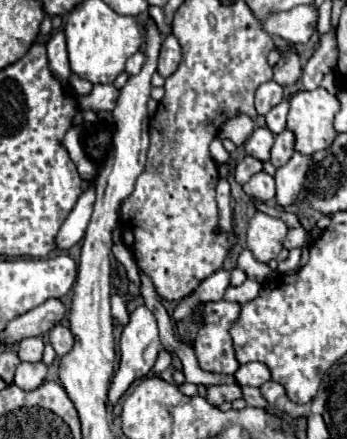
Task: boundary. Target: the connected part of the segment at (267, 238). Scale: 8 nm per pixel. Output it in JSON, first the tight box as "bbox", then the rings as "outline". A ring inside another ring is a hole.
{"bbox":[248,213,288,263],"outline":[[[254,213],[248,227],[248,249],[260,263],[276,259],[282,251],[282,241],[288,233],[288,225],[280,217],[266,213]]]}

